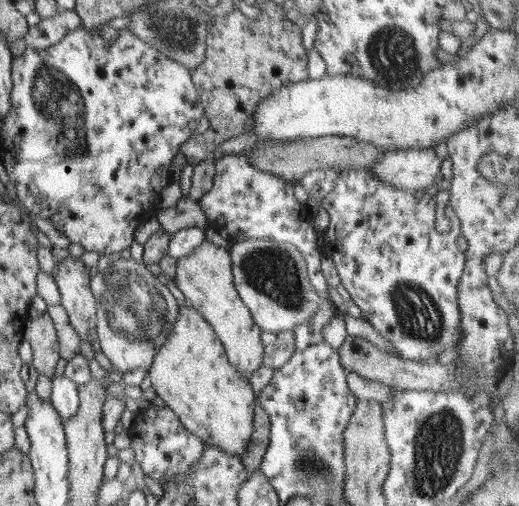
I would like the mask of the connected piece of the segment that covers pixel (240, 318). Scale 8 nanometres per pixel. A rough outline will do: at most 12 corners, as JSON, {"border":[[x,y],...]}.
{"border":[[205,240],[174,281],[231,366],[262,366],[262,330],[234,287],[230,250]]}

